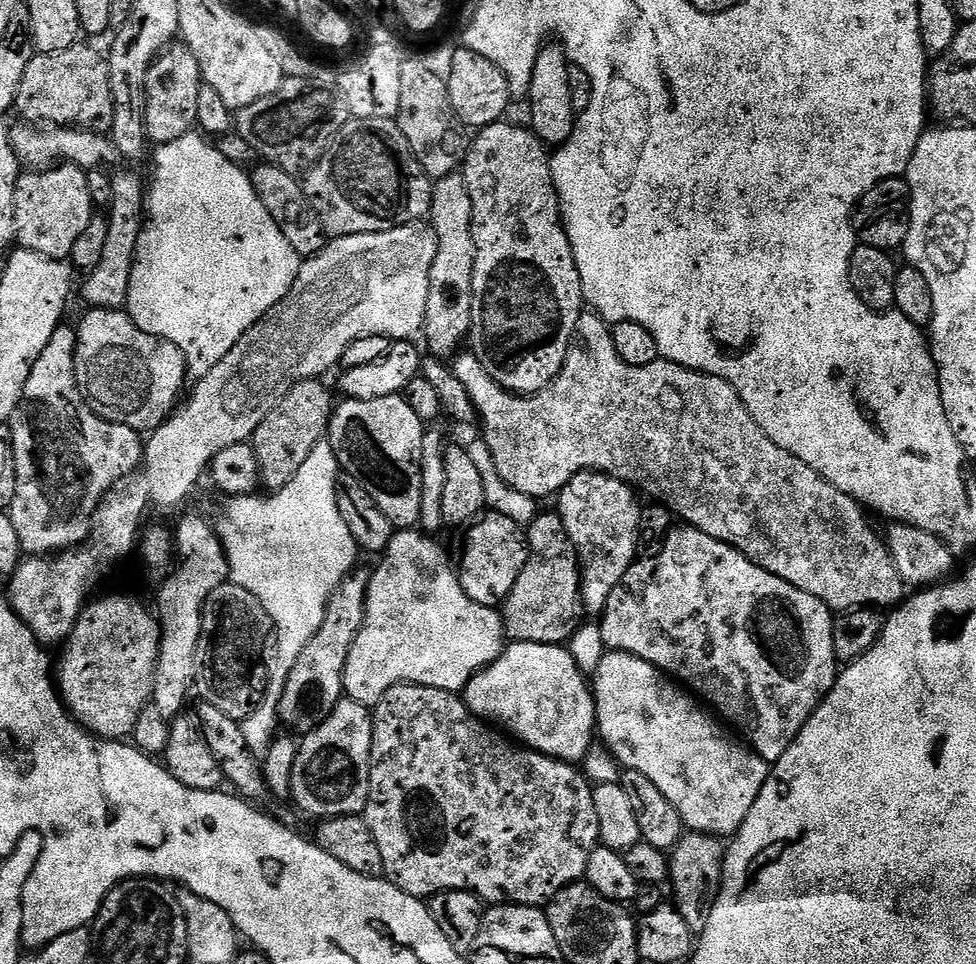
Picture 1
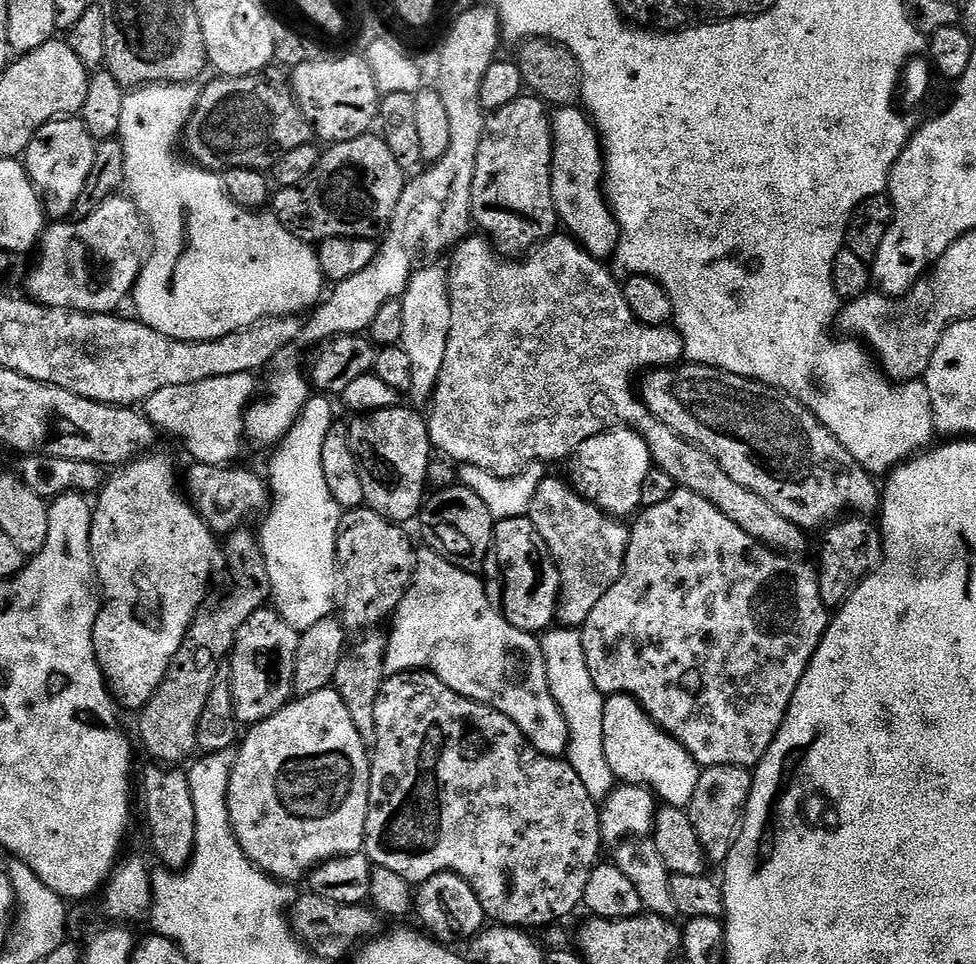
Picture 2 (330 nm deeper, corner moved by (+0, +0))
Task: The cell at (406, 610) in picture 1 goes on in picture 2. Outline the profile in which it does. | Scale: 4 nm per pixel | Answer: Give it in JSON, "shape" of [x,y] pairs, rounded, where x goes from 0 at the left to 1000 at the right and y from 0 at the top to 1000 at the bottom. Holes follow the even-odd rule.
{"shape":[[[427,572],[426,590],[422,596],[422,603],[416,612],[416,616],[412,620],[412,624],[406,630],[405,636],[400,643],[402,656],[399,655],[397,657],[398,672],[393,676],[394,698],[405,699],[407,697],[420,697],[423,695],[443,697],[453,707],[457,707],[457,712],[461,712],[461,716],[465,716],[469,720],[473,720],[483,726],[489,726],[492,730],[501,730],[506,737],[518,741],[518,745],[523,745],[530,751],[535,757],[537,765],[555,782],[569,784],[571,786],[577,785],[582,779],[582,754],[580,753],[580,745],[576,745],[576,737],[572,737],[572,728],[568,728],[568,720],[564,720],[564,707],[559,703],[559,687],[557,686],[555,674],[553,673],[552,663],[550,663],[546,657],[531,654],[527,649],[523,649],[523,645],[518,645],[518,641],[513,637],[511,630],[506,626],[497,603],[495,606],[488,596],[489,594],[487,592],[478,589],[471,589],[468,585],[463,585],[445,572]]]}

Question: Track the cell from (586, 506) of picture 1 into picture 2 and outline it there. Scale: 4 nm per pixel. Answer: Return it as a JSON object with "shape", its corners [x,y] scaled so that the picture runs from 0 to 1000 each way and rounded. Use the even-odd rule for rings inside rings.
{"shape":[[[638,442],[616,446],[609,454],[596,459],[596,463],[592,463],[592,467],[586,470],[585,481],[584,501],[588,509],[599,519],[612,523],[623,534],[632,537],[643,534],[647,536],[656,527],[658,499],[670,484],[668,472],[660,455],[647,444]]]}

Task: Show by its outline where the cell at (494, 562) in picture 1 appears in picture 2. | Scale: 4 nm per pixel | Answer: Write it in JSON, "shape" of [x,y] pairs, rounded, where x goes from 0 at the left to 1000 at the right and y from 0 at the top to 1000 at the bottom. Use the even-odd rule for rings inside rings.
{"shape":[[[540,535],[509,539],[504,555],[502,586],[508,594],[502,602],[502,617],[513,637],[536,656],[556,658],[567,650],[574,623],[574,596],[566,576],[554,565],[553,556]]]}

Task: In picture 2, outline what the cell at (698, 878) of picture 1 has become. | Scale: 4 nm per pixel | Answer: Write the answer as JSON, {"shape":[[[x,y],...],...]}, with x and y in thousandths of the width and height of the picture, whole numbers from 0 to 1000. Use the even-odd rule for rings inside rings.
{"shape":[[[727,795],[718,800],[711,828],[703,839],[711,865],[719,873],[721,891],[726,897],[740,898],[746,893],[758,857],[762,854],[762,842],[770,818],[770,801],[760,795]]]}

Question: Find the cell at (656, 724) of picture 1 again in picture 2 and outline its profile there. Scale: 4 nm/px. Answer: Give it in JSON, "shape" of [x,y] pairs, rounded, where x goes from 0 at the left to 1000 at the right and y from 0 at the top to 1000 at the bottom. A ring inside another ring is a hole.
{"shape":[[[636,720],[620,725],[617,761],[621,770],[621,790],[625,790],[625,799],[631,804],[632,810],[641,813],[655,813],[671,823],[680,834],[704,839],[705,833],[711,828],[711,820],[715,815],[715,807],[719,798],[713,791],[713,787],[685,759],[675,755],[666,746],[662,737],[649,722]]]}

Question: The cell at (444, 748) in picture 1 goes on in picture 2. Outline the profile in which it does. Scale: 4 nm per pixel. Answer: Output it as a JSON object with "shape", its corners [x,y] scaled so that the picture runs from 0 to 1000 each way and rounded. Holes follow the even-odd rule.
{"shape":[[[433,695],[407,697],[394,704],[387,720],[387,728],[383,728],[383,753],[385,766],[379,780],[379,828],[371,883],[384,899],[404,902],[404,907],[423,919],[433,917],[450,905],[464,905],[480,916],[486,927],[490,927],[490,936],[494,936],[497,951],[517,963],[557,965],[574,956],[570,954],[580,953],[590,941],[593,943],[597,939],[600,915],[605,915],[607,901],[616,891],[615,840],[613,831],[605,828],[600,815],[596,815],[592,803],[588,803],[581,787],[555,782],[537,765],[531,752],[518,745],[518,741],[506,737],[501,730],[492,730],[489,726],[461,716],[461,712],[457,712],[457,707],[453,707],[445,698]]]}

